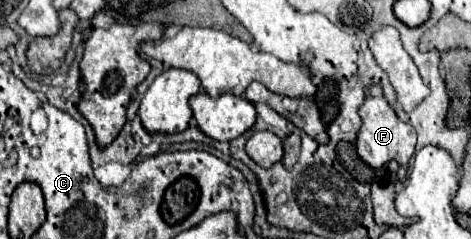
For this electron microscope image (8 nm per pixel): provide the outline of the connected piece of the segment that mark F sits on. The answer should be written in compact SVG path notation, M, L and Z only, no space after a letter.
M369 86L365 88L365 102L359 108L359 116L363 120L359 132L357 132L357 154L359 158L369 164L371 168L381 168L383 164L387 164L389 160L395 160L401 166L399 172L399 180L405 180L407 174L407 162L413 156L415 150L415 134L413 134L413 126L401 122L393 108L387 104L387 100L383 98L381 86Z

